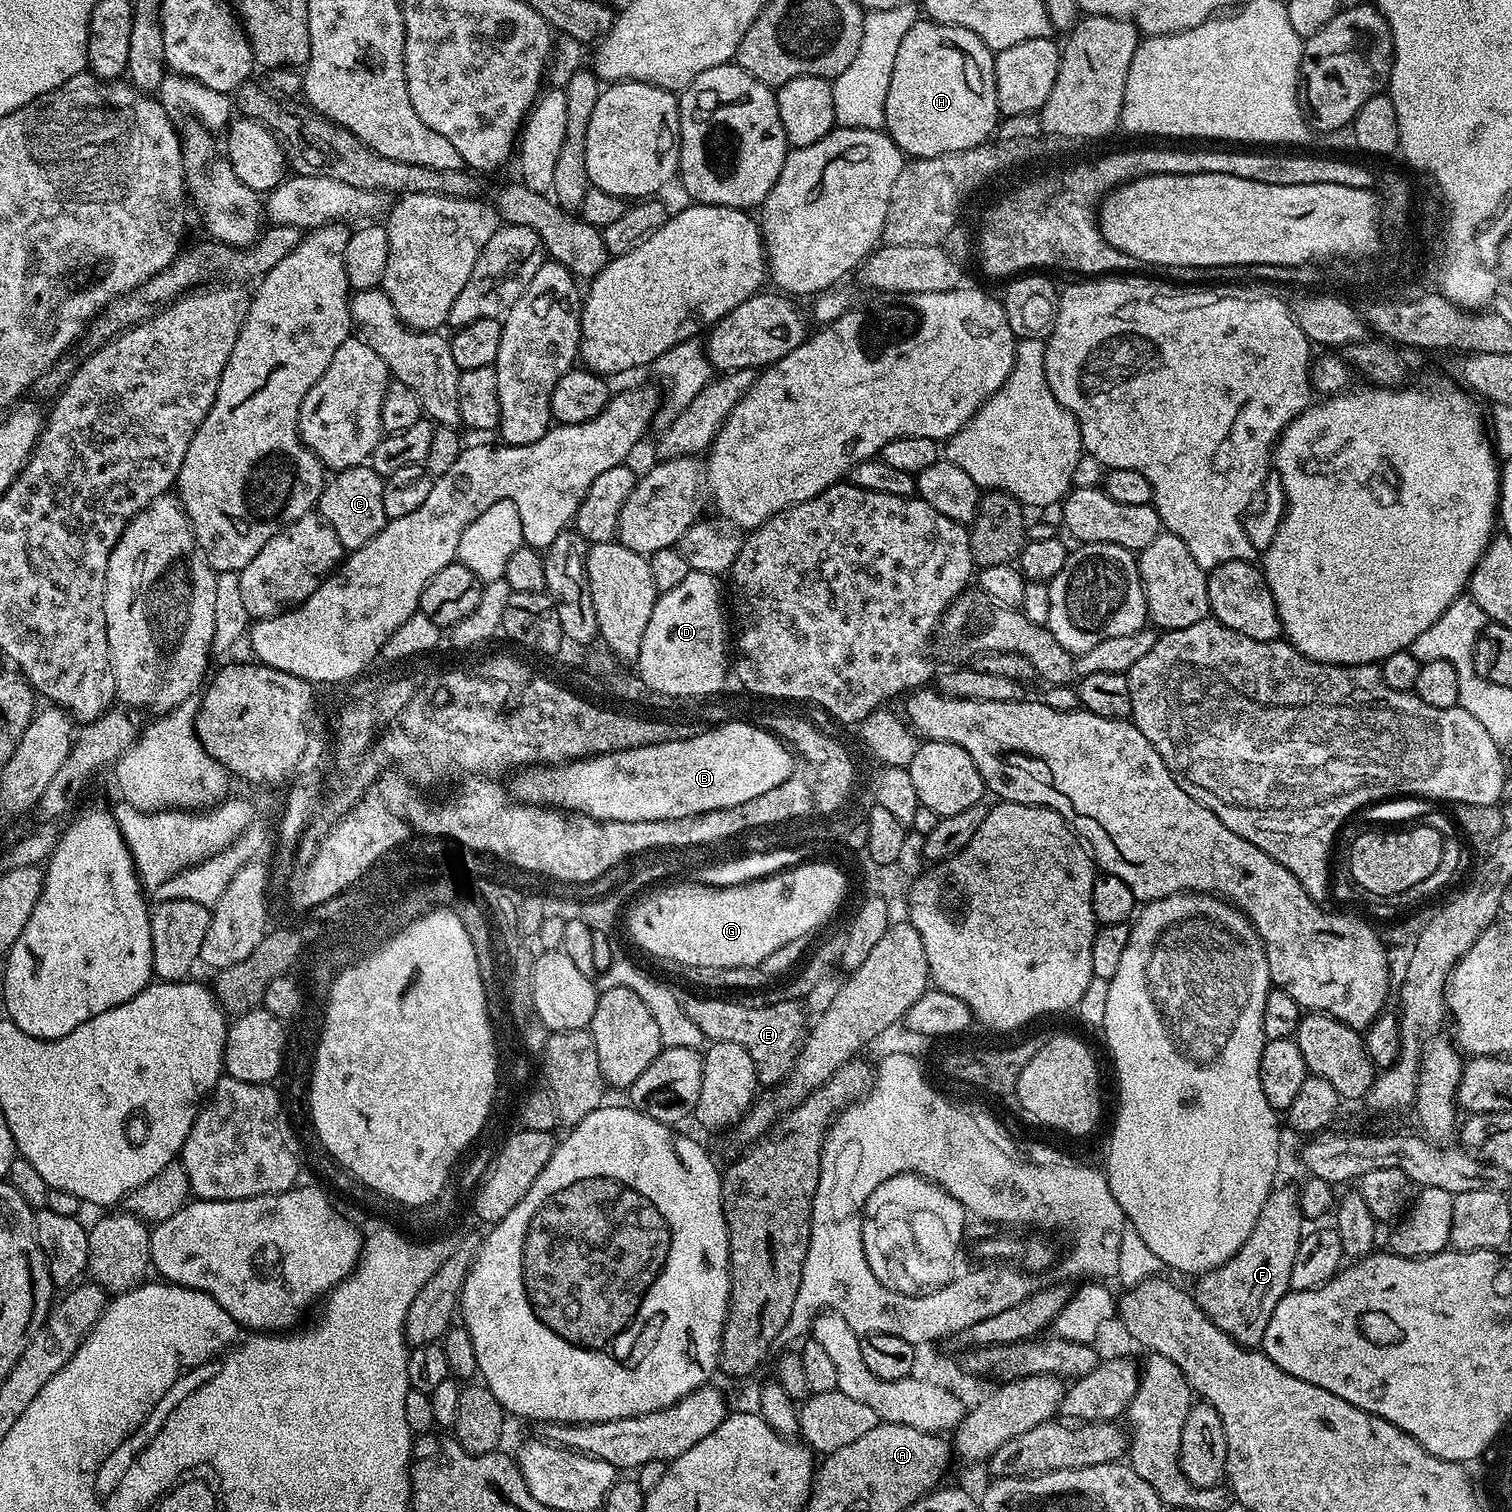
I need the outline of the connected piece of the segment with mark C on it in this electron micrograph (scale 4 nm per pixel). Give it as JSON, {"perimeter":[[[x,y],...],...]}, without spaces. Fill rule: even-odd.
{"perimeter":[[[367,463],[353,468],[341,468],[336,476],[327,481],[320,495],[318,515],[325,524],[334,530],[338,542],[346,550],[355,550],[366,546],[370,538],[374,538],[384,529],[388,520],[386,510],[382,510],[382,490],[384,477],[380,476]]]}

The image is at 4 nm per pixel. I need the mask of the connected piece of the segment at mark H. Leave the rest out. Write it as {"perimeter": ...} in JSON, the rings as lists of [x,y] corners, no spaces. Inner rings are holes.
{"perimeter":[[[927,18],[917,20],[914,26],[910,26],[910,30],[906,30],[905,36],[902,37],[902,42],[898,45],[898,55],[894,62],[894,74],[890,78],[890,90],[886,93],[886,118],[884,119],[884,128],[889,138],[899,146],[905,157],[918,160],[922,158],[938,158],[942,154],[950,154],[951,152],[965,152],[979,144],[989,143],[997,131],[998,121],[1002,116],[1000,107],[998,106],[998,98],[996,97],[995,65],[996,58],[992,49],[984,45],[982,38],[978,38],[978,34],[974,34],[962,26],[939,24]]]}

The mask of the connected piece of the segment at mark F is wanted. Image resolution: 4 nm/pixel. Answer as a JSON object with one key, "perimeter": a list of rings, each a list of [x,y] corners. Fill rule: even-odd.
{"perimeter":[[[1273,1187],[1246,1242],[1225,1264],[1203,1273],[1195,1281],[1196,1305],[1234,1342],[1249,1350],[1263,1345],[1274,1306],[1290,1291],[1290,1270],[1302,1235],[1300,1197],[1297,1189]]]}

